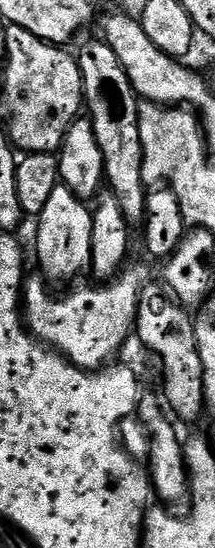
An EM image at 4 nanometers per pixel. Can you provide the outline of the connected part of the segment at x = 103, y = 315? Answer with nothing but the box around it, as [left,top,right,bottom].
[23,269,143,369]

